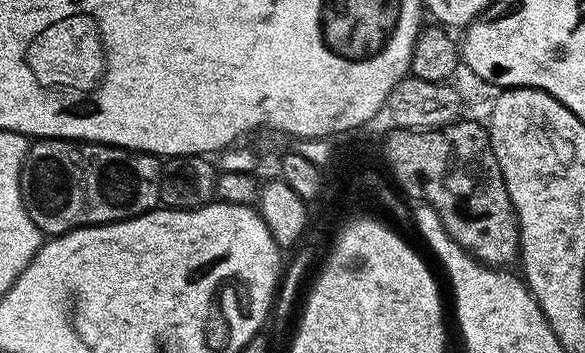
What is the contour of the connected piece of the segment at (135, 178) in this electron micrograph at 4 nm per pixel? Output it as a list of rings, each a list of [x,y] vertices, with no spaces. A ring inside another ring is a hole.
[[[40,138],[29,147],[28,157],[20,171],[20,192],[24,196],[24,209],[45,237],[63,236],[65,232],[73,232],[76,228],[94,228],[98,224],[116,224],[120,220],[133,220],[153,211],[160,204],[160,181],[162,179],[162,164],[157,157],[146,152],[134,152],[131,148],[118,148],[114,144],[94,144],[86,140],[53,140]]]

